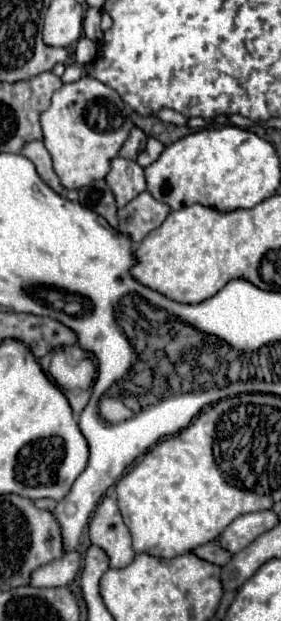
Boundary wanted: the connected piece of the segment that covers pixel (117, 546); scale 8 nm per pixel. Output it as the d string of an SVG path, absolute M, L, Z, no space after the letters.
M105 497L97 505L89 523L89 539L93 545L101 547L107 553L109 567L125 567L135 557L129 529L123 523L117 501L113 497Z

